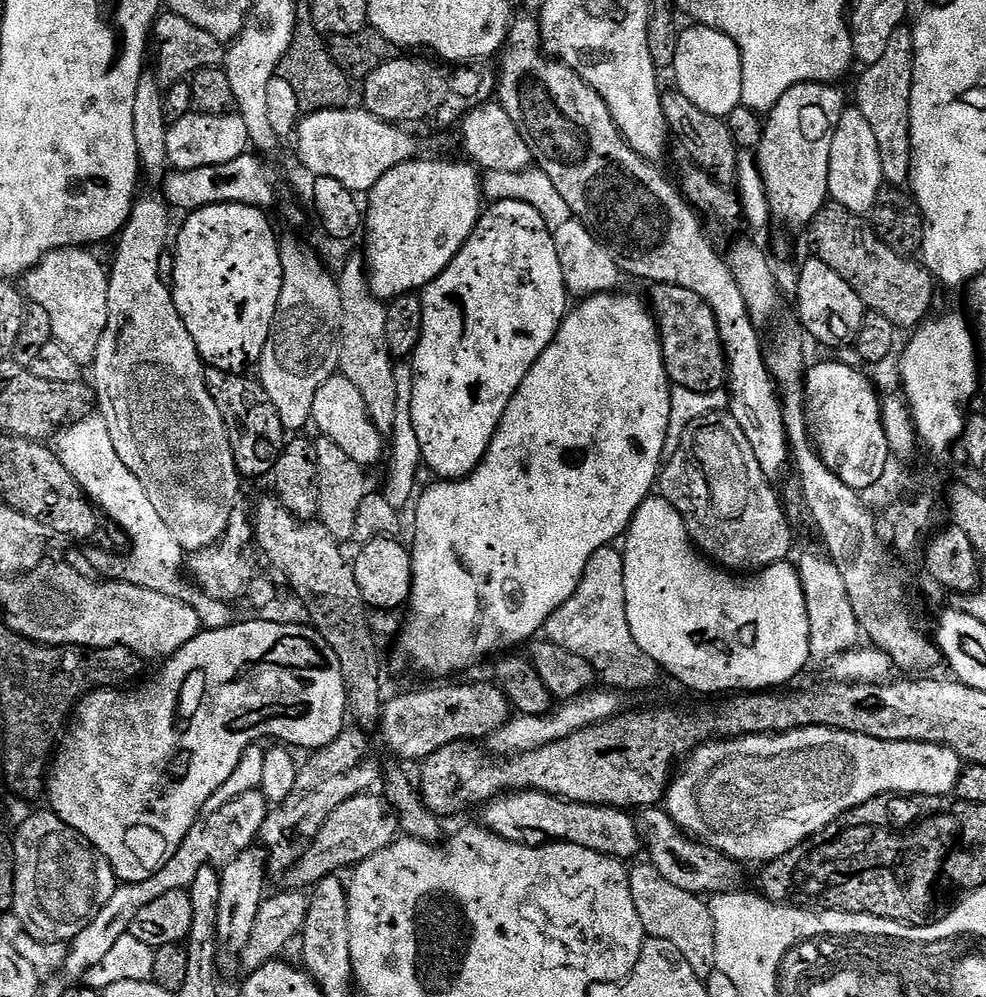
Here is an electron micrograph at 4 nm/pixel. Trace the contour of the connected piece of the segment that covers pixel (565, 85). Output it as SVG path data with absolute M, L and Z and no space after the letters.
M517 15L513 19L499 60L498 103L514 121L522 138L526 138L526 146L530 146L532 159L540 171L548 175L550 182L554 182L558 194L566 198L566 206L570 206L573 217L581 220L607 246L621 273L628 275L629 272L652 284L683 286L698 294L698 298L702 298L706 306L714 310L720 341L724 343L724 361L728 363L727 411L731 412L734 422L738 422L742 434L746 434L746 442L750 442L750 450L754 450L758 466L769 474L782 471L784 463L788 464L790 460L787 430L783 424L781 398L768 370L765 349L762 350L760 336L756 333L757 321L748 313L746 298L742 298L742 290L738 290L738 282L727 259L721 253L719 256L715 246L708 241L696 209L684 199L679 187L673 181L671 184L656 169L653 161L639 156L624 141L624 135L618 130L606 102L602 102L599 94L585 80L581 80L570 66L561 64L542 51L540 21L535 15Z

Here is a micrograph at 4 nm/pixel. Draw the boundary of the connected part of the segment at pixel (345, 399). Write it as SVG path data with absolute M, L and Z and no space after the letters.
M337 374L322 382L318 394L314 394L311 423L314 428L316 424L323 439L342 446L342 450L346 450L350 459L362 466L369 466L368 464L374 463L380 455L381 457L385 455L385 437L374 426L366 410L366 402L362 402L362 394L355 389L354 382L350 382L350 378Z

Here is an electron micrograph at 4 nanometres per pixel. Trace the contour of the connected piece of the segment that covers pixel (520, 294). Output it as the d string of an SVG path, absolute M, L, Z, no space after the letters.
M497 200L489 203L481 211L480 220L476 229L470 234L470 238L458 250L456 257L438 274L436 280L431 280L422 289L424 309L422 310L422 338L418 342L416 351L410 357L412 370L412 421L414 422L414 434L418 434L418 446L422 446L422 464L425 469L433 472L433 477L445 480L462 480L482 462L494 434L498 430L498 422L502 422L502 414L506 414L506 406L510 406L510 398L522 386L522 378L530 374L534 362L538 362L540 355L550 346L552 339L556 337L556 331L560 323L570 311L570 293L562 278L562 266L558 263L558 250L554 246L553 229L546 226L542 214L534 210L534 206L526 206L526 202L514 202L513 200Z

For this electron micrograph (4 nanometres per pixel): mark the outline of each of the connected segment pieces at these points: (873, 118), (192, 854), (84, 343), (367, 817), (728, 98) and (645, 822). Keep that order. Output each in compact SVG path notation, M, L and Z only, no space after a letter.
M883 63L865 67L864 77L856 88L855 107L870 122L870 130L874 130L874 138L878 138L878 146L882 154L882 170L884 179L889 185L909 183L912 174L912 139L910 138L910 90L911 79L896 80L890 69Z
M257 790L238 794L220 810L198 819L178 846L174 856L162 866L162 870L146 878L146 882L121 883L114 890L110 902L106 902L106 906L102 906L102 910L70 942L62 969L63 973L67 973L72 979L69 981L79 981L91 967L97 966L98 962L102 962L110 954L114 942L131 929L138 910L150 906L150 902L162 898L162 894L170 894L170 890L191 889L194 878L204 868L223 869L224 865L234 862L242 853L253 847L269 811L270 805L263 792Z
M59 248L42 257L32 271L22 277L22 292L31 303L43 306L50 314L52 338L66 346L74 362L91 365L96 357L102 330L108 317L108 273L96 256L84 248Z
M372 795L350 798L342 802L342 806L338 806L338 810L330 814L330 818L326 818L322 830L318 830L318 834L310 842L306 854L302 854L293 868L284 873L282 883L285 889L311 889L322 878L343 873L343 868L355 868L366 858L378 854L378 850L386 850L397 840L400 820L396 817L396 811L389 806L383 795Z
M693 23L679 33L676 38L676 53L672 63L671 75L676 75L675 91L690 98L698 110L706 110L706 114L726 118L730 110L740 104L742 98L742 54L725 32L714 30L705 24Z
M663 807L641 808L635 813L635 818L646 856L648 852L647 859L656 867L658 874L662 874L666 882L678 886L678 890L686 890L704 898L709 894L735 892L743 885L740 884L744 880L741 861L732 860L710 845L703 844L695 836L683 832Z

